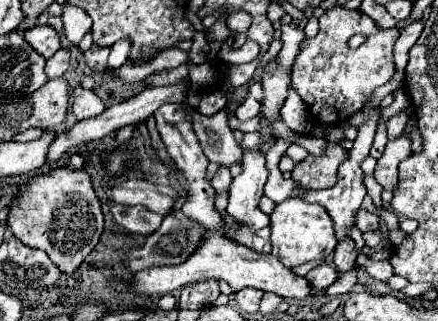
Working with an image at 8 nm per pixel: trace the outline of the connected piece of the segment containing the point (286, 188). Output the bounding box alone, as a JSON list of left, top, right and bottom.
[264,139,296,203]

